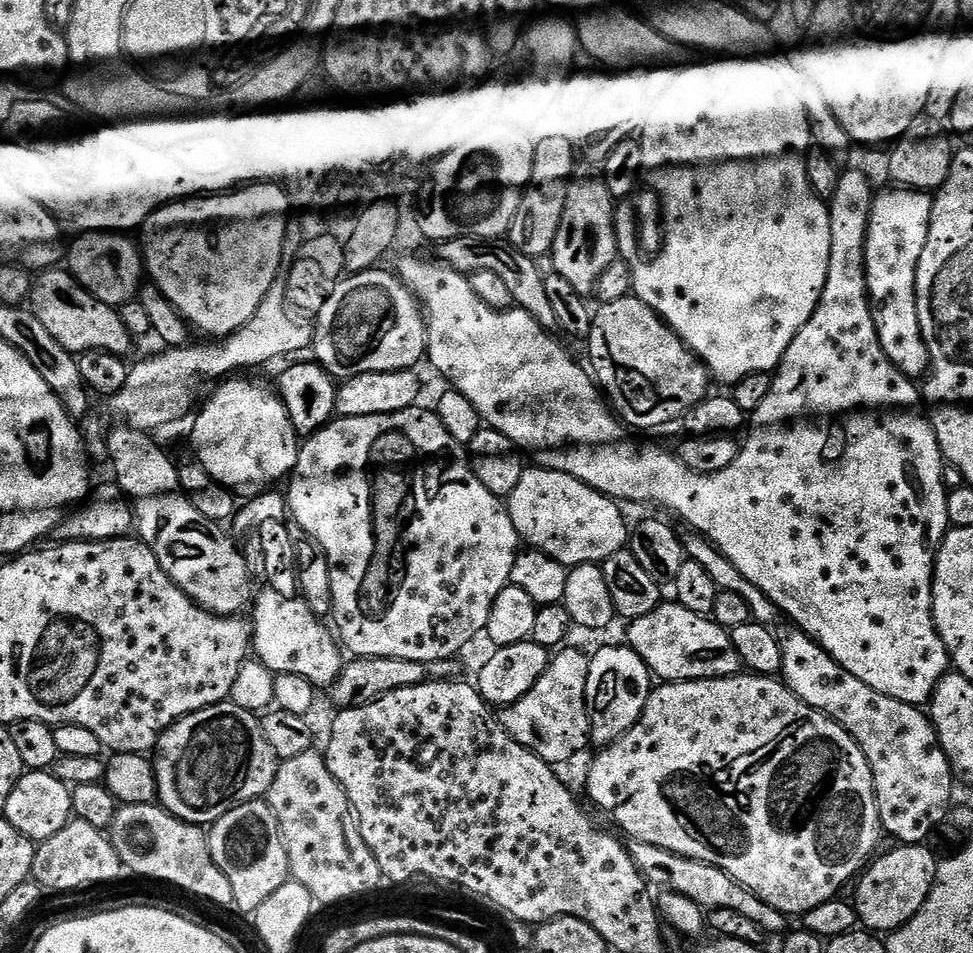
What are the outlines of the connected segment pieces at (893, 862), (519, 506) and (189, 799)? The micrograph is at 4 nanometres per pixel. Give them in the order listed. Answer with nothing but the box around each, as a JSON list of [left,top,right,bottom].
[[854,844,938,934],[506,466,630,566],[154,702,278,826]]

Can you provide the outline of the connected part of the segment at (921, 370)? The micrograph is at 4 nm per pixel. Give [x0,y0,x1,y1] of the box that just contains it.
[864,187,933,378]

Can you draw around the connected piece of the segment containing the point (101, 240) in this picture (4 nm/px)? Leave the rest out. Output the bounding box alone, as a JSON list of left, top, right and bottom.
[67,232,146,306]

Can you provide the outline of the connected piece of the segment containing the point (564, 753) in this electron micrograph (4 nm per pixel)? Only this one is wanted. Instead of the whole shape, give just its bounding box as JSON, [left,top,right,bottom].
[499,646,590,766]

